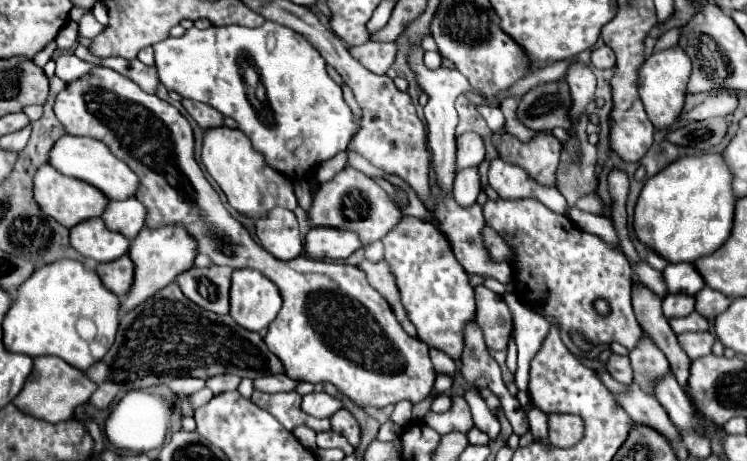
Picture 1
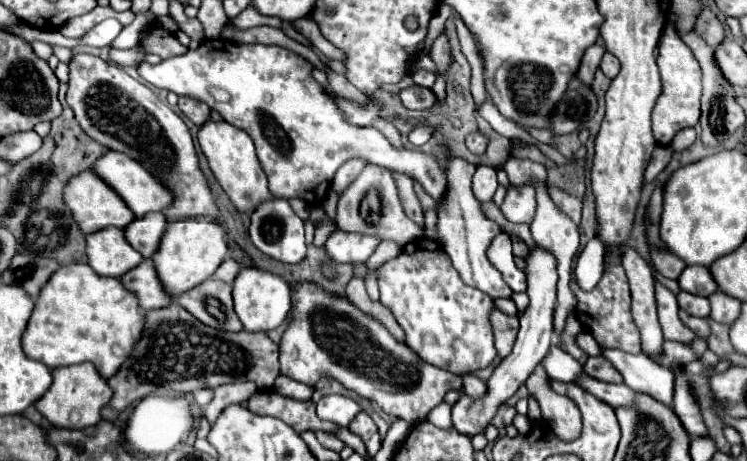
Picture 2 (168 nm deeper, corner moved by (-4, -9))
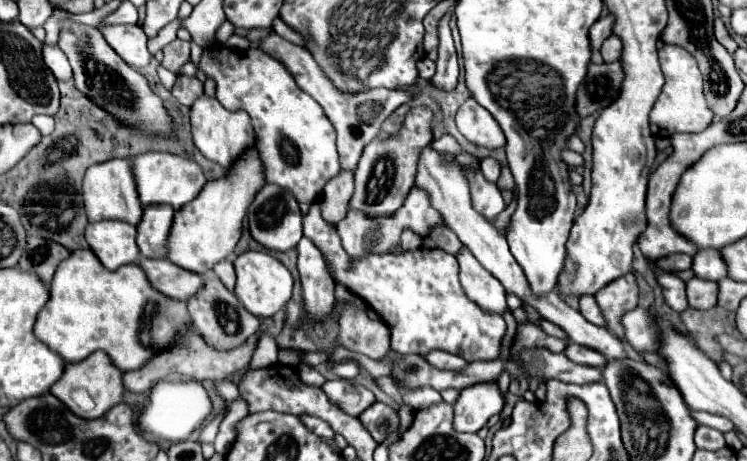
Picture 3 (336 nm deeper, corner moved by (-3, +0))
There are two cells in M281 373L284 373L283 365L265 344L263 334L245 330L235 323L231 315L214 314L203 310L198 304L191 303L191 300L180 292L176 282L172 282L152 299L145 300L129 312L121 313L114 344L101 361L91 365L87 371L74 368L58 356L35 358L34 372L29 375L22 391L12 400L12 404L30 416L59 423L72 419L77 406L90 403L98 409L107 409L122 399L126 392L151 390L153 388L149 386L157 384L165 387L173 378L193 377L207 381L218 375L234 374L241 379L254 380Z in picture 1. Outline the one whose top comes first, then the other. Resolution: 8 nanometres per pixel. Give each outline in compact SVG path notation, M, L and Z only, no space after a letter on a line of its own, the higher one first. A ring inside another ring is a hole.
M172 282L161 292L156 293L152 299L145 300L129 312L121 313L114 344L101 361L91 365L86 373L96 385L95 392L88 403L98 409L107 409L117 400L122 399L126 392L151 390L153 388L149 386L157 386L157 384L165 387L173 378L193 377L207 381L218 375L234 374L241 379L254 380L284 373L284 368L277 356L265 344L263 334L245 330L235 323L231 315L214 314L203 310L198 304L191 303L191 300L180 292L176 282Z
M39 356L34 359L34 372L29 375L22 391L12 400L12 404L30 416L59 423L72 419L77 406L88 403L95 389L95 382L90 380L86 371L74 368L58 356Z

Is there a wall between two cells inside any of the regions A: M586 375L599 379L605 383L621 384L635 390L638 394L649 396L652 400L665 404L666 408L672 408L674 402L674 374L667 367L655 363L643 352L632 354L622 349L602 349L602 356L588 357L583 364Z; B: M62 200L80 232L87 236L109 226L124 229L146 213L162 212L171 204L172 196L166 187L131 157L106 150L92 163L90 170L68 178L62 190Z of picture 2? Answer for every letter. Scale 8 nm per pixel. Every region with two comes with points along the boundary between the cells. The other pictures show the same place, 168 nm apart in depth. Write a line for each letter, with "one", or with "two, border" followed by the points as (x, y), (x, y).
A: two, border (602, 356), (616, 368), (624, 382)
B: two, border (90, 170), (110, 186), (134, 214), (135, 218)

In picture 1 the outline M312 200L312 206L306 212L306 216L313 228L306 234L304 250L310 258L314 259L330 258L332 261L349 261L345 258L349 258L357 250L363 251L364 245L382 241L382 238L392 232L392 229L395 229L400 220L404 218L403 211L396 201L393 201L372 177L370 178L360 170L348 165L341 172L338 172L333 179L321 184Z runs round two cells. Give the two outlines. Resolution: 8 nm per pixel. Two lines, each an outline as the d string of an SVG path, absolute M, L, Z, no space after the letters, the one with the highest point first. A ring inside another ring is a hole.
M348 165L333 179L321 184L312 200L312 206L306 212L310 225L344 228L355 232L364 245L382 241L382 238L392 232L404 218L403 211L396 201L393 201L372 177Z
M313 227L304 239L304 250L314 259L345 262L353 252L363 249L359 236L344 228Z

